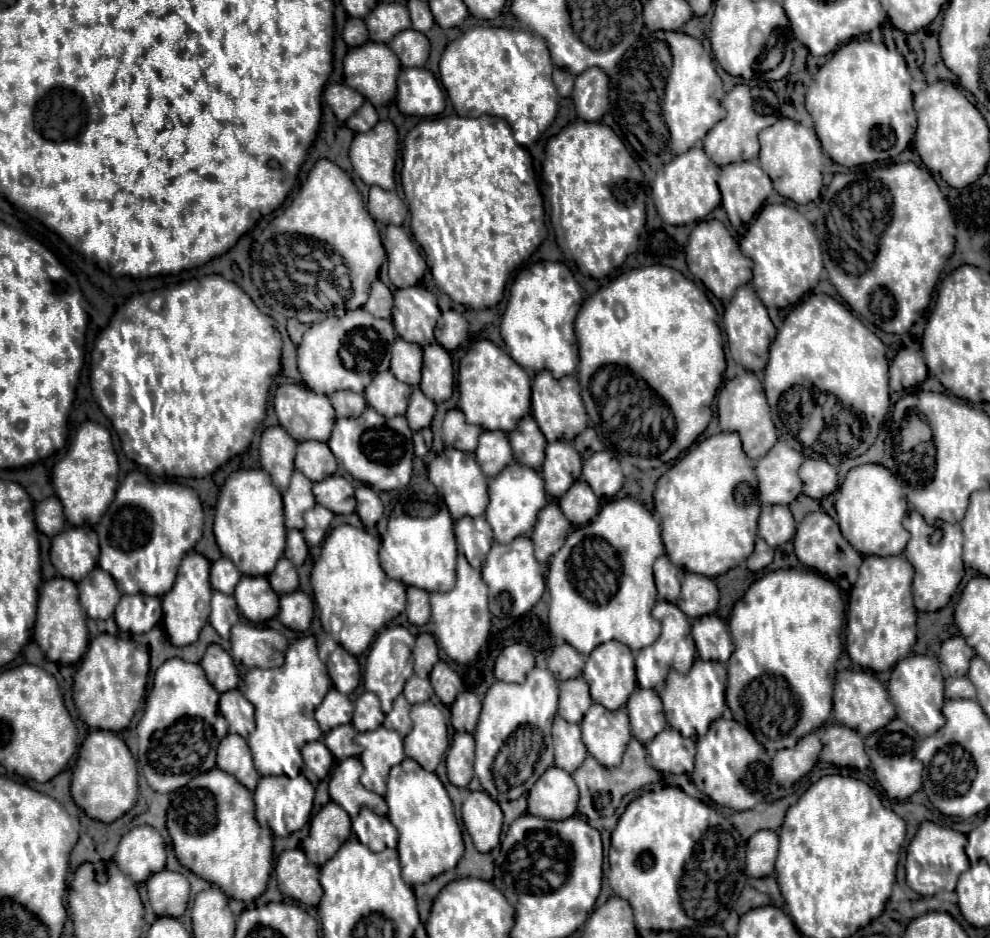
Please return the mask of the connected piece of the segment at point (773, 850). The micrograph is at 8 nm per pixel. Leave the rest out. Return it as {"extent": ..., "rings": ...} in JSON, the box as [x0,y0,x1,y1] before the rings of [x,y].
{"extent":[747,830,779,878],"rings":[[[759,830],[747,842],[747,876],[765,878],[773,874],[775,858],[777,858],[779,836],[771,830]]]}

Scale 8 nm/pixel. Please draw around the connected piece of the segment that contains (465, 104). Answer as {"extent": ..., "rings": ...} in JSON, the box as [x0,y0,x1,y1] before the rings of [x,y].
{"extent":[439,26,559,146],"rings":[[[475,26],[453,40],[439,62],[441,82],[457,110],[459,116],[481,116],[493,114],[505,118],[513,130],[515,140],[521,146],[531,146],[555,120],[557,114],[557,100],[559,94],[551,80],[553,62],[543,38],[527,32],[527,30],[509,30],[509,28],[489,28],[489,26]]]}

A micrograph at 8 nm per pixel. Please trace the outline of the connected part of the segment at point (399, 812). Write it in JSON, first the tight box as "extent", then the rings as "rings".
{"extent":[385,758,465,884],"rings":[[[405,758],[389,772],[385,800],[389,804],[387,816],[399,832],[397,852],[401,858],[403,880],[407,884],[425,884],[457,866],[465,852],[463,836],[453,812],[453,802],[435,772],[427,772],[413,762],[413,758]]]}

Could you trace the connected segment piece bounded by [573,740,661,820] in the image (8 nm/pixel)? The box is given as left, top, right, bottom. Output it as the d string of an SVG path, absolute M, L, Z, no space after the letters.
M631 740L623 762L627 762L627 764L609 770L609 768L603 768L593 756L585 758L581 768L577 768L577 772L573 774L573 780L575 780L575 784L579 786L579 792L581 792L579 814L585 814L589 820L595 820L595 818L601 818L601 816L611 816L625 794L661 780L661 774L647 764L645 748L637 740Z

